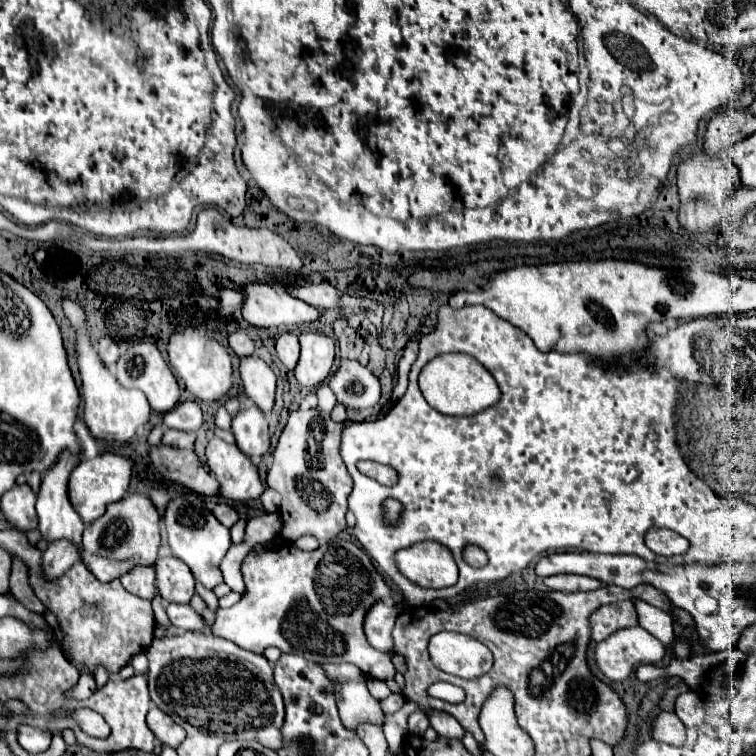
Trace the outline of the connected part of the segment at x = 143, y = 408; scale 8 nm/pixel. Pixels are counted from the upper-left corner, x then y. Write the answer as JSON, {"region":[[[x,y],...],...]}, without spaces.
{"region":[[[65,300],[63,310],[65,310],[65,316],[69,318],[71,326],[79,334],[79,338],[77,338],[79,358],[77,360],[79,360],[79,370],[81,370],[81,380],[83,380],[83,404],[85,404],[83,420],[95,438],[109,440],[109,442],[129,442],[137,434],[137,430],[149,422],[149,418],[151,418],[149,402],[141,394],[141,390],[123,388],[117,382],[117,378],[101,364],[101,360],[97,356],[97,348],[85,336],[85,316],[83,316],[81,306],[71,300]]]}

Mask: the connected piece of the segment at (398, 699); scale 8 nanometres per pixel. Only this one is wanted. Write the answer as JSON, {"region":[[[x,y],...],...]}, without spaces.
{"region":[[[391,694],[391,696],[387,696],[385,700],[381,700],[379,704],[381,704],[381,710],[383,710],[385,714],[395,714],[395,712],[405,704],[405,698],[403,698],[401,694]]]}

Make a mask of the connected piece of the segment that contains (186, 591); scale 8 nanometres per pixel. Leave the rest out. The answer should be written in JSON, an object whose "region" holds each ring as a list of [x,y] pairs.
{"region":[[[173,556],[159,558],[155,562],[157,570],[157,588],[163,600],[175,604],[189,604],[195,594],[195,578],[189,572],[189,566]]]}

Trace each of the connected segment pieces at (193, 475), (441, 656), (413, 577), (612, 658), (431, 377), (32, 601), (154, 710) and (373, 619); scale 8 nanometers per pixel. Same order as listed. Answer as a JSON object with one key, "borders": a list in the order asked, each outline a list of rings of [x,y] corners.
{"borders":[[[[161,444],[153,446],[149,450],[149,456],[155,470],[163,474],[167,480],[203,496],[217,494],[217,480],[213,480],[213,476],[205,470],[205,466],[193,450],[179,450]]],[[[442,631],[432,636],[428,652],[439,670],[459,678],[479,678],[493,666],[493,654],[485,644],[456,632]]],[[[415,544],[413,548],[397,550],[395,552],[395,564],[403,576],[407,576],[413,584],[421,588],[447,588],[457,582],[457,566],[447,548],[441,548],[441,544]]],[[[639,624],[621,628],[595,646],[595,664],[611,682],[623,682],[635,666],[657,664],[663,656],[665,646],[661,640]]],[[[445,354],[431,360],[419,376],[419,386],[425,400],[435,410],[443,414],[453,414],[453,416],[477,414],[497,404],[497,400],[501,400],[501,390],[495,378],[479,362],[475,362],[471,356],[465,356],[465,354]]],[[[11,556],[11,558],[10,592],[15,598],[21,600],[21,604],[27,604],[29,610],[33,610],[33,612],[37,612],[37,614],[43,614],[45,606],[35,598],[35,594],[33,594],[33,590],[31,590],[31,586],[29,586],[29,580],[27,580],[27,566],[25,566],[21,560],[17,560],[15,556]]],[[[151,706],[149,714],[147,714],[147,726],[151,728],[151,732],[167,746],[177,748],[183,740],[185,740],[185,730],[175,724],[171,720],[171,716],[167,716],[165,712],[161,712],[157,706]]],[[[377,600],[367,610],[365,622],[363,622],[363,630],[365,630],[369,644],[381,652],[387,652],[387,654],[391,654],[391,650],[393,650],[393,640],[391,640],[391,630],[395,624],[393,610],[395,610],[395,618],[397,618],[397,606],[393,602]]]]}

